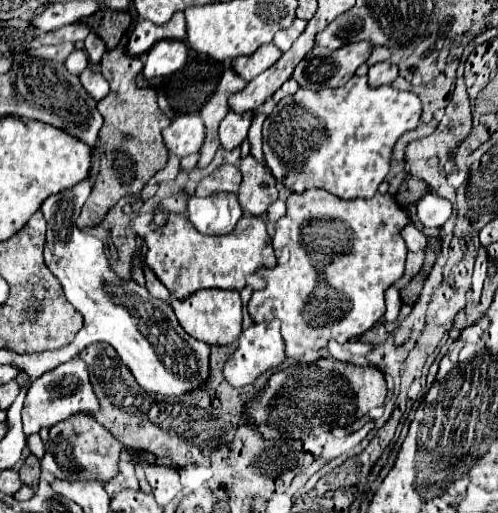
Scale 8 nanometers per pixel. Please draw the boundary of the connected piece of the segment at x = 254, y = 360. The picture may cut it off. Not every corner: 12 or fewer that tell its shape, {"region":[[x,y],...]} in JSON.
{"region":[[280,322],[252,324],[224,364],[232,386],[284,358]]}

